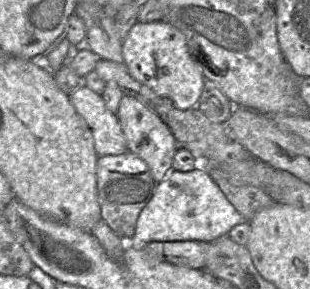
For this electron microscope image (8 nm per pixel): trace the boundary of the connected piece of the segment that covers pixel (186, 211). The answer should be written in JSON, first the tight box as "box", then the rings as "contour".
{"box":[131,166,243,242],"contour":[[[205,166],[187,172],[171,170],[164,180],[156,184],[151,199],[140,212],[131,242],[212,242],[228,235],[234,226],[243,221],[240,213],[208,175]]]}

